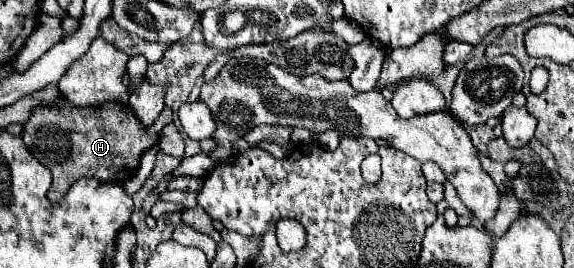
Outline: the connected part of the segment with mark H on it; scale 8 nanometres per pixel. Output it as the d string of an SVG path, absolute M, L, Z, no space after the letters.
M62 95L54 105L32 111L28 123L24 123L22 141L26 149L40 159L52 171L52 187L48 191L50 201L60 201L72 183L80 177L94 177L110 183L124 183L140 165L140 155L158 143L160 131L172 121L172 109L166 107L160 117L150 125L140 125L140 119L132 113L130 105L104 103L100 107L76 107Z

